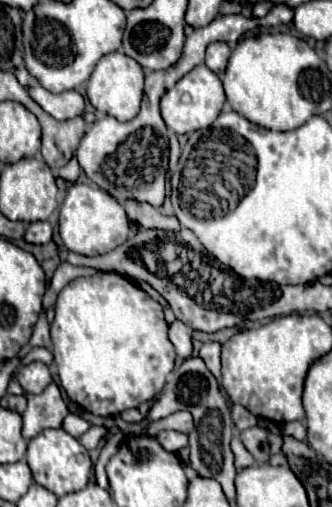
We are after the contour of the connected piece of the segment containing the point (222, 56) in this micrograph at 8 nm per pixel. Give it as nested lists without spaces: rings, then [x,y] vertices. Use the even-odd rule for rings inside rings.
[[[211,43],[207,47],[207,55],[205,55],[205,65],[215,71],[219,77],[223,77],[225,69],[227,69],[227,63],[229,63],[229,55],[231,55],[231,49],[227,43]]]

